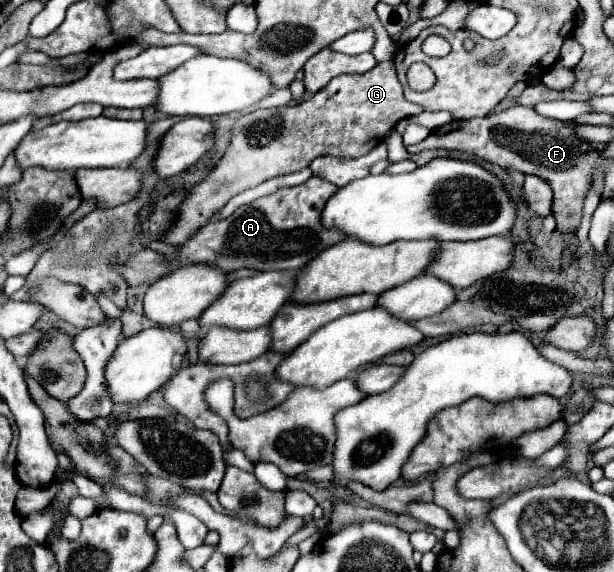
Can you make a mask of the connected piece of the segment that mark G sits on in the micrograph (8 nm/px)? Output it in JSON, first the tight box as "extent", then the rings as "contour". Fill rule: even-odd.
{"extent":[161,61,421,245],"contour":[[[385,61],[385,63],[377,63],[377,67],[373,71],[367,71],[363,75],[339,75],[339,77],[331,79],[327,87],[323,87],[319,93],[307,97],[301,105],[287,105],[287,107],[265,109],[265,111],[259,109],[259,111],[239,117],[233,125],[231,143],[229,143],[223,159],[205,177],[205,181],[201,181],[199,185],[195,185],[189,191],[189,195],[183,199],[183,203],[179,207],[179,219],[175,219],[175,223],[171,223],[171,231],[167,231],[167,235],[163,235],[161,241],[169,243],[169,245],[183,243],[185,239],[189,239],[189,235],[193,231],[203,227],[233,195],[237,195],[249,187],[255,187],[271,177],[297,173],[297,171],[309,167],[311,161],[317,157],[331,155],[331,157],[345,157],[345,159],[351,157],[353,159],[353,157],[361,157],[361,155],[369,153],[377,143],[383,141],[385,133],[389,129],[393,129],[393,125],[397,121],[411,117],[415,113],[421,113],[421,109],[417,109],[417,105],[405,101],[393,61]]]}

